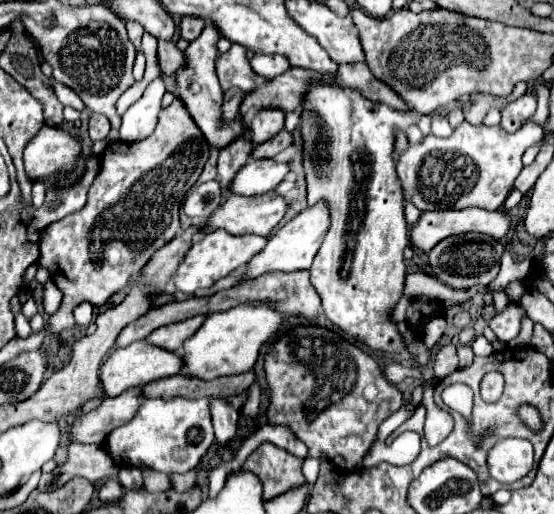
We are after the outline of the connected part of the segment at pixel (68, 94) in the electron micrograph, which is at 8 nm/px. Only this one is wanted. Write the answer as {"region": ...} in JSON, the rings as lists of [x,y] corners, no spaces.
{"region":[[[53,80],[53,88],[55,88],[55,96],[59,98],[59,102],[63,106],[71,106],[71,108],[75,108],[79,112],[85,110],[85,104],[81,104],[81,98],[71,88],[67,88],[65,84],[59,84],[57,80]]]}

